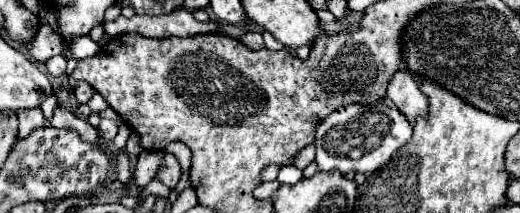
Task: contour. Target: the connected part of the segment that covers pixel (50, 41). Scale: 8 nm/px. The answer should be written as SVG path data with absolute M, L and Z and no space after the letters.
M45 22L39 26L39 32L35 36L35 40L27 46L29 54L37 60L37 62L47 62L51 56L61 54L63 50L63 38L53 32Z

